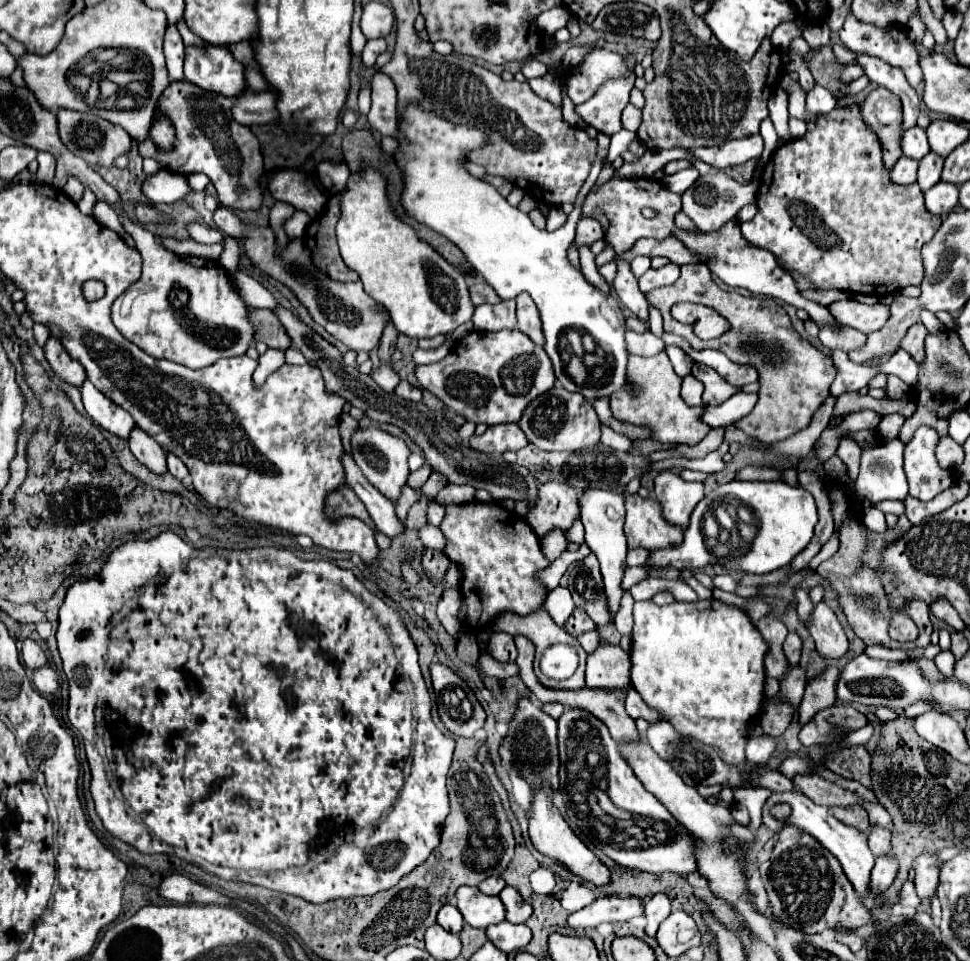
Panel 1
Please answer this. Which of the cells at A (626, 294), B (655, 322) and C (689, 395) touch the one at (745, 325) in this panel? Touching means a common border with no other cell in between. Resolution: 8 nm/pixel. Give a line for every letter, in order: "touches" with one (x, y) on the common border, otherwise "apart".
A: touches (646, 298)
B: touches (660, 315)
C: apart

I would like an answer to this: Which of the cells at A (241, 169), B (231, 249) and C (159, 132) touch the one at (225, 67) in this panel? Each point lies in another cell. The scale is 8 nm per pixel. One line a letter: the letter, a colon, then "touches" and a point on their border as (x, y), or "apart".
A: touches (207, 89)
B: apart
C: apart

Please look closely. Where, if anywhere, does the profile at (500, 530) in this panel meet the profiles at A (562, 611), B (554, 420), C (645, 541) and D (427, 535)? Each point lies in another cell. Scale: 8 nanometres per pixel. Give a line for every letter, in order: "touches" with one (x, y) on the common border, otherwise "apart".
A: touches (546, 597)
B: apart
C: apart
D: touches (444, 537)

